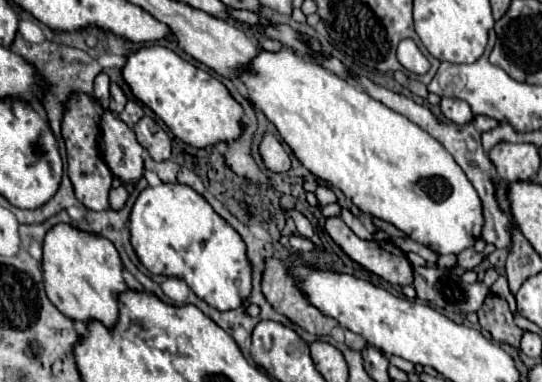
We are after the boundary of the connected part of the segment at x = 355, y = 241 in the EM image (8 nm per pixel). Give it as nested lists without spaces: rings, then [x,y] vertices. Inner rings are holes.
[[[341,217],[327,219],[325,223],[327,233],[331,239],[359,265],[369,269],[371,273],[379,275],[381,279],[393,283],[393,285],[411,285],[413,283],[413,269],[407,261],[407,257],[401,253],[399,247],[395,247],[391,241],[379,243],[379,241],[365,241],[359,239]]]

